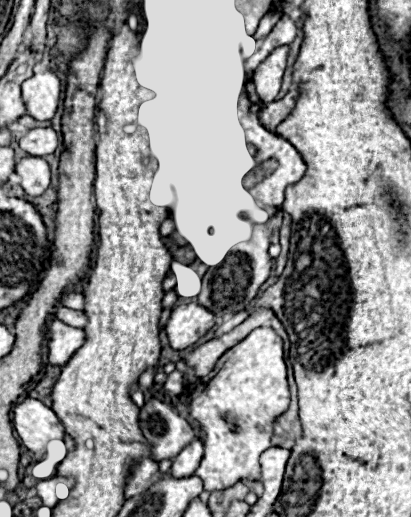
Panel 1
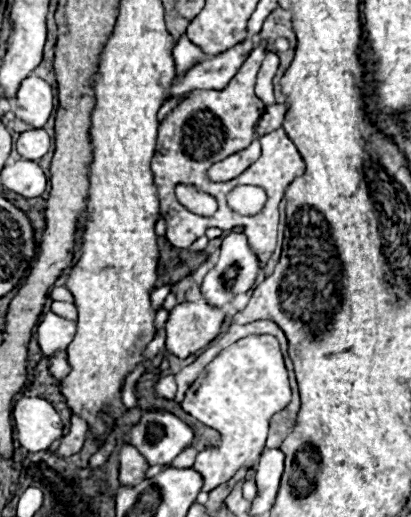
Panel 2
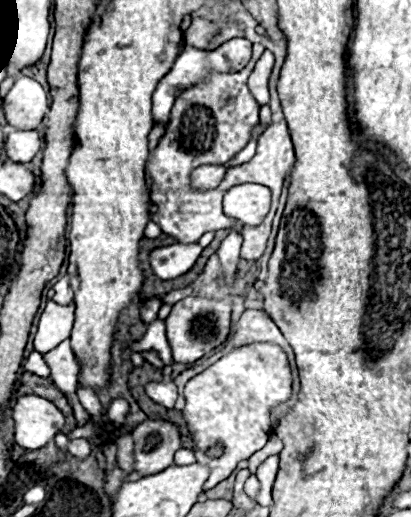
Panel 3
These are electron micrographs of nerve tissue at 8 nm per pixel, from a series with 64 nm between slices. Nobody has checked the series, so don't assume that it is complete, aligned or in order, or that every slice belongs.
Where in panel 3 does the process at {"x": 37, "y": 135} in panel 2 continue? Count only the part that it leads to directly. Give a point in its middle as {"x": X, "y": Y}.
{"x": 21, "y": 146}

